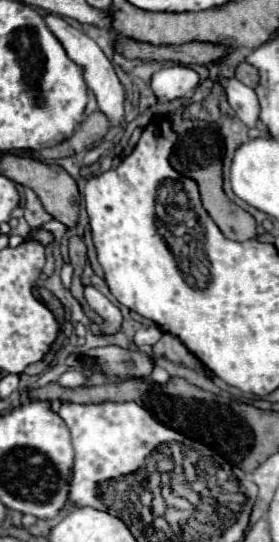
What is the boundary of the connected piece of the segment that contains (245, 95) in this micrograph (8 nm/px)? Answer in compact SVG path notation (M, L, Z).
M221 79L221 83L223 83L225 91L227 91L229 105L233 107L237 117L247 127L255 127L255 123L259 119L259 101L257 101L255 89L243 85L237 79Z

